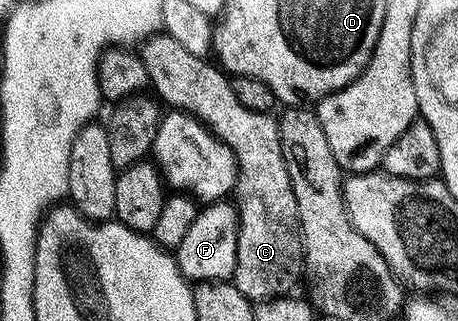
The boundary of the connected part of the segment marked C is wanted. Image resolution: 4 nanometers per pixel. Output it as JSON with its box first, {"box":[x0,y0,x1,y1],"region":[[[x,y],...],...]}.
{"box":[137,33,305,301],"region":[[[156,33],[143,40],[137,54],[145,65],[154,94],[164,104],[167,102],[168,108],[194,115],[235,154],[239,167],[233,192],[235,210],[239,213],[235,288],[252,301],[278,299],[294,292],[291,290],[299,274],[302,276],[305,271],[303,237],[299,233],[297,197],[293,197],[285,169],[276,116],[245,109],[245,105],[237,101],[237,93],[233,93],[231,79],[214,62],[189,53],[185,45],[173,41],[166,33]]]}

